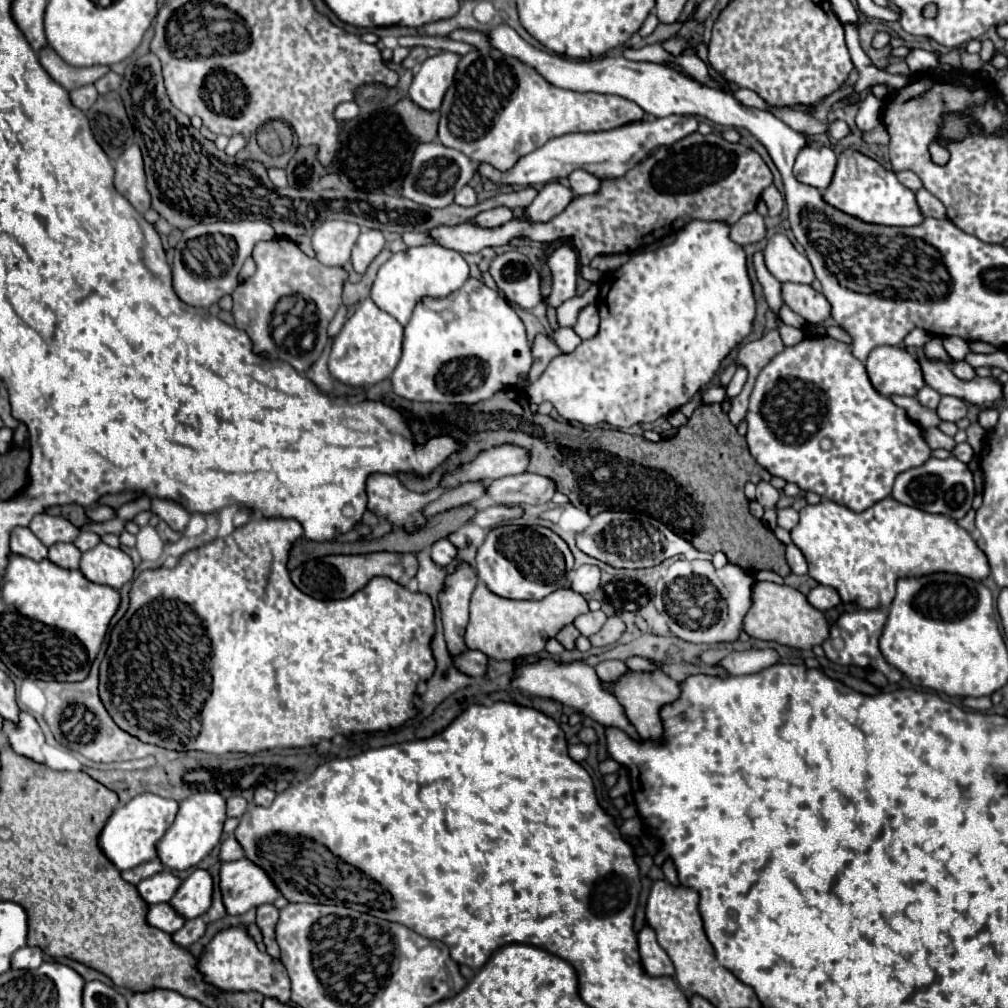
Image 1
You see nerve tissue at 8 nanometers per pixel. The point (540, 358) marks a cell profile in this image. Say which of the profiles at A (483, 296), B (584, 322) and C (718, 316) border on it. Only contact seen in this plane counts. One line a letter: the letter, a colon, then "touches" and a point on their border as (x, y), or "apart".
A: touches (532, 363)
B: apart
C: touches (545, 368)

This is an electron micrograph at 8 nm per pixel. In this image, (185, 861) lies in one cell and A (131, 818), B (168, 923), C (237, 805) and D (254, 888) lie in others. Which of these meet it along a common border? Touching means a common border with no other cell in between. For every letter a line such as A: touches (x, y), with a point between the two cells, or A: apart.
A: touches (166, 830)
B: apart
C: touches (225, 809)
D: apart

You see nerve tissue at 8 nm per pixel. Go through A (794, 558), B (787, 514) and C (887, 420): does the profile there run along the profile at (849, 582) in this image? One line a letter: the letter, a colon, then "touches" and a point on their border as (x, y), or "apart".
A: touches (802, 554)
B: touches (798, 521)
C: touches (855, 510)

